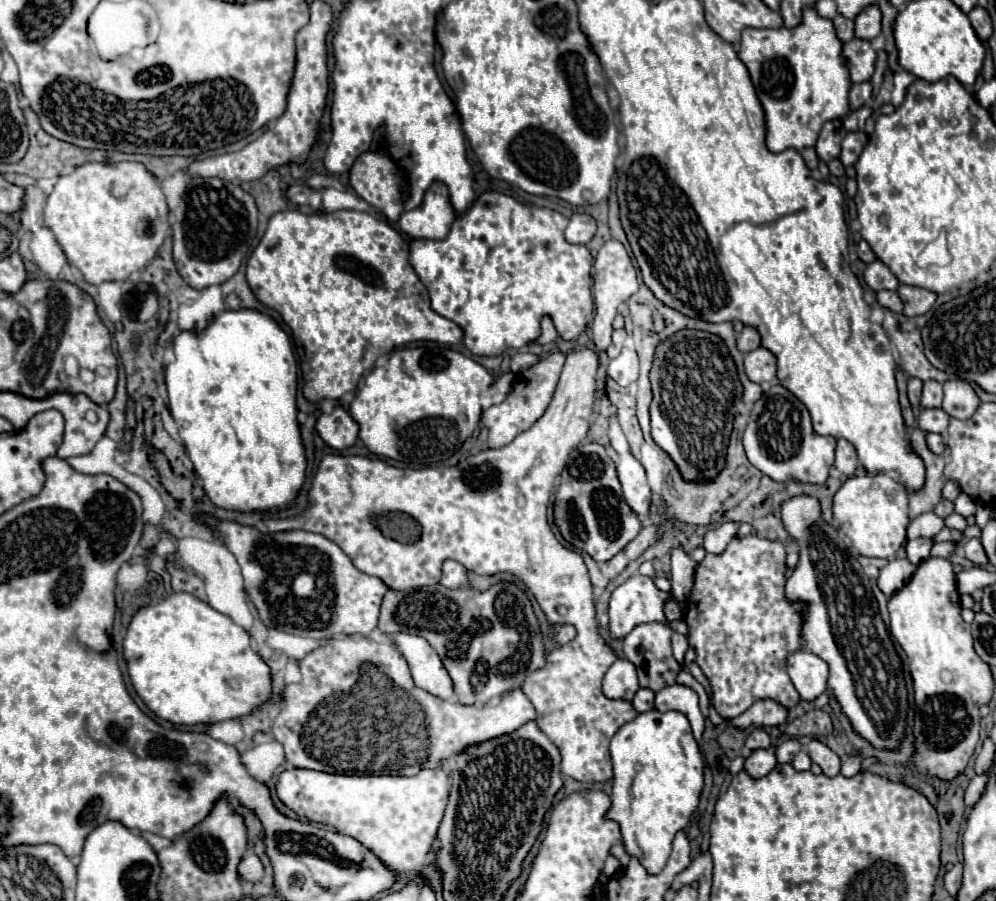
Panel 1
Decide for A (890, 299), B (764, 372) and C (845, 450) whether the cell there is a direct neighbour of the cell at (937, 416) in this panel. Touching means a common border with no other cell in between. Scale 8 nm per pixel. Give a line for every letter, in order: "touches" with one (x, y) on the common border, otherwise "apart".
A: apart
B: apart
C: apart

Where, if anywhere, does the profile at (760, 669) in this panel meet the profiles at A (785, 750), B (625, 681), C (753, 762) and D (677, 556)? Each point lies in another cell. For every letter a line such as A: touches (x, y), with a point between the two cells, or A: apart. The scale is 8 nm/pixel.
A: apart
B: apart
C: apart
D: touches (692, 583)

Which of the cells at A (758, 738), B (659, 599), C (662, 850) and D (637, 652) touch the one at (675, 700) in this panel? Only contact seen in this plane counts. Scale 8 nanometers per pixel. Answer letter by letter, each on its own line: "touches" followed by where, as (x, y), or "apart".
A: apart
B: apart
C: touches (684, 716)
D: touches (664, 687)

